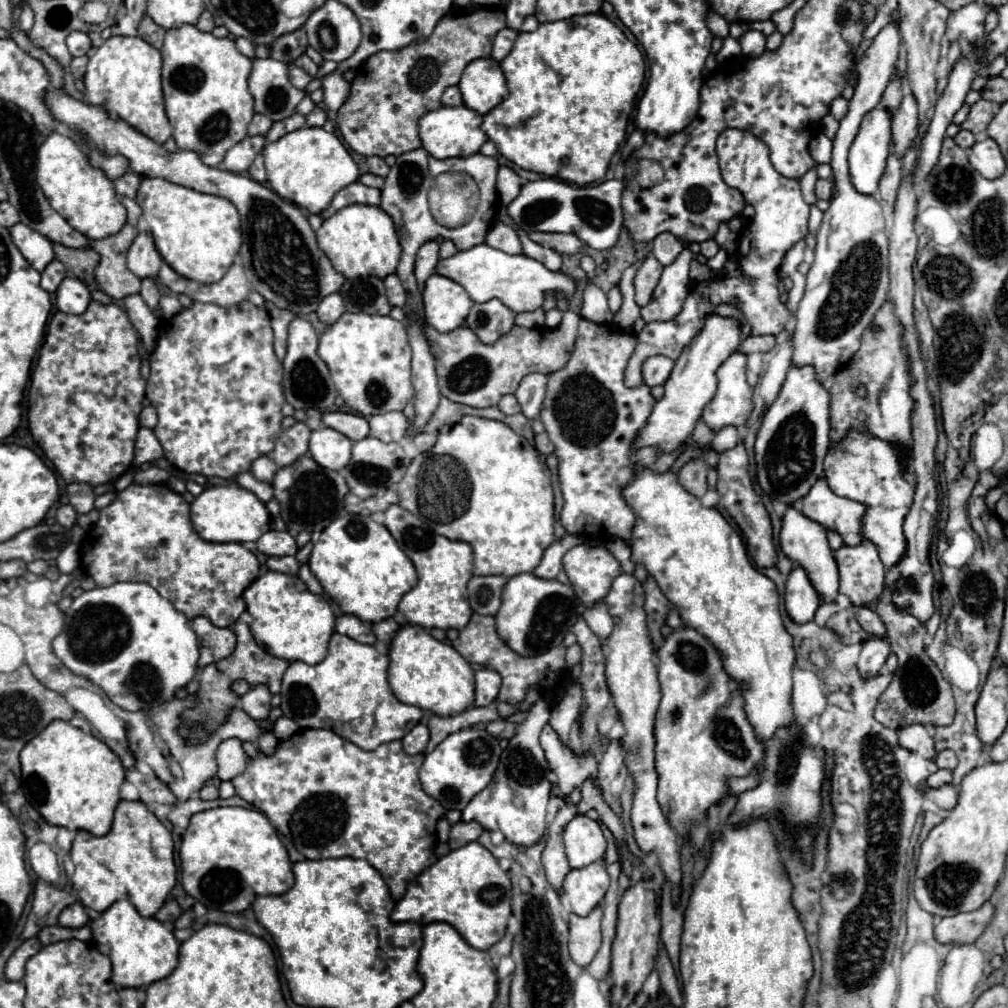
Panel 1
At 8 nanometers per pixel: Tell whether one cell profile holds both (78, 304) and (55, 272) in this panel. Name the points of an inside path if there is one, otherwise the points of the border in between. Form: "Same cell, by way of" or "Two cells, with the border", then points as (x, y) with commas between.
Two cells, with the border (54, 295), (56, 291), (59, 289), (61, 282), (63, 282), (63, 280), (69, 274)

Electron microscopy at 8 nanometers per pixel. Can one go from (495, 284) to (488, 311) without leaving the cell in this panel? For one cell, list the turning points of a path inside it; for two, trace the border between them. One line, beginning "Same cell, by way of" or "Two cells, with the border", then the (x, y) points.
Two cells, with the border (474, 303), (488, 302), (492, 299), (501, 300), (507, 308), (516, 312), (516, 314)

